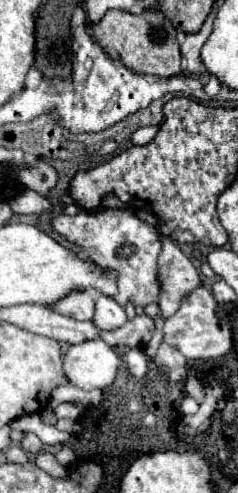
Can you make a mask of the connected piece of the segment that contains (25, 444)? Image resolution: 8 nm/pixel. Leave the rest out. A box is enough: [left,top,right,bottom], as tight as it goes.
[22,431,44,453]

